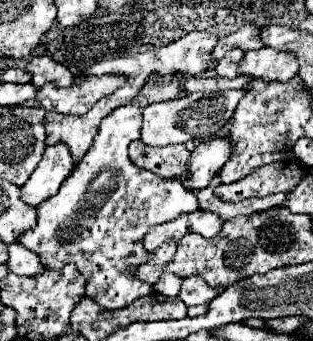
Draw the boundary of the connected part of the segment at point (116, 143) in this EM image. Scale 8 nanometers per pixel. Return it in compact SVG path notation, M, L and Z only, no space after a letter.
M174 76L168 84L148 80L136 100L110 112L102 120L84 160L80 160L76 170L64 180L58 194L40 204L36 228L18 238L20 244L40 256L46 268L76 264L86 278L86 296L108 310L124 308L152 292L148 282L134 278L126 270L148 258L148 250L142 246L148 228L200 208L192 190L186 190L174 180L164 180L148 170L140 170L128 158L128 144L140 138L142 108L152 102L178 98L182 94L182 82L184 76Z

